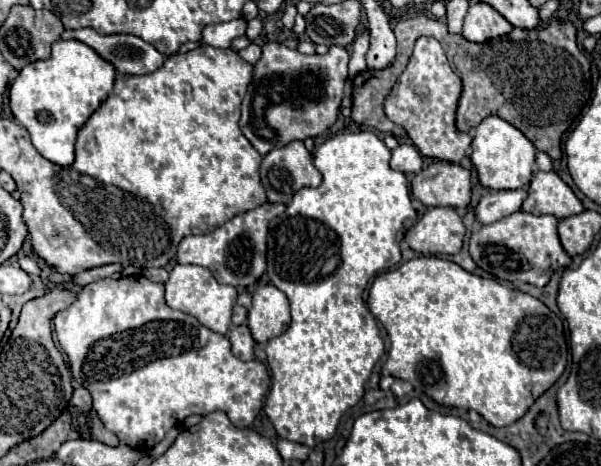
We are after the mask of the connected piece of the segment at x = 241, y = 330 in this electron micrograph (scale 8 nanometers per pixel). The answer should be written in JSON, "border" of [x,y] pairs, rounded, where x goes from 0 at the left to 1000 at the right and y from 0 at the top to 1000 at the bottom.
{"border":[[[399,697],[399,702],[386,702],[379,710],[379,727],[386,736],[386,758],[393,766],[399,766],[403,775],[416,775],[419,762],[423,762],[423,740],[426,732],[419,727],[419,715],[409,697]]]}

